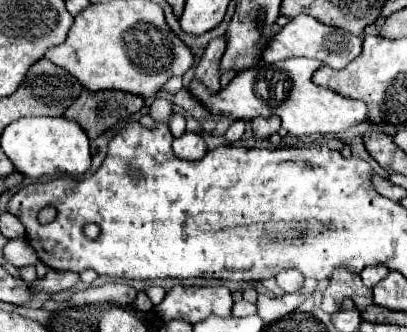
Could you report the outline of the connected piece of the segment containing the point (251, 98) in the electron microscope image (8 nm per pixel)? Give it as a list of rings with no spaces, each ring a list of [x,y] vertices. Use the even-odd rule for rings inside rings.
[[[291,57],[277,63],[257,61],[257,65],[239,71],[227,87],[217,93],[211,93],[201,81],[193,79],[187,91],[213,115],[225,115],[229,119],[245,119],[277,115],[283,121],[283,127],[289,135],[301,137],[311,133],[339,133],[357,123],[367,121],[367,105],[357,99],[343,97],[331,89],[319,87],[311,81],[311,75],[321,67],[317,59],[309,57]]]

